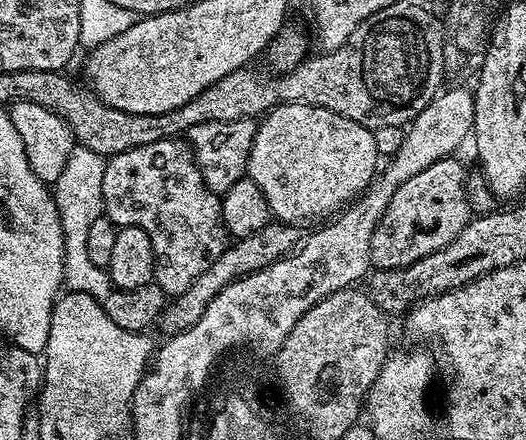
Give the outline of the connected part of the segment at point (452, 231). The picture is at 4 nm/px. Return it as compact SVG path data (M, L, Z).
M452 156L429 164L429 168L417 172L417 176L409 176L409 180L393 192L393 200L389 200L373 232L371 264L375 270L405 268L421 260L421 256L445 248L471 221L473 211L467 197L469 170L457 159Z

